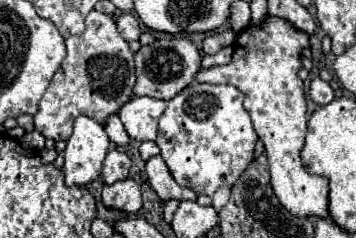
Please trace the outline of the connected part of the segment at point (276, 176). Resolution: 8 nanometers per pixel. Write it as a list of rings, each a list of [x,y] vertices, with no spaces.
[[[267,16],[263,24],[249,24],[241,34],[237,34],[237,40],[233,44],[235,52],[231,56],[231,62],[225,66],[213,66],[209,70],[201,70],[197,74],[197,82],[209,82],[209,84],[231,84],[239,88],[245,94],[245,110],[251,114],[253,128],[259,136],[259,140],[265,144],[265,152],[269,158],[269,172],[271,172],[271,186],[279,202],[293,214],[293,216],[321,216],[329,218],[327,214],[327,178],[323,176],[311,176],[301,164],[299,152],[305,144],[307,134],[307,104],[305,104],[305,86],[303,80],[297,76],[301,64],[301,52],[311,46],[309,34],[301,32],[299,28],[293,28],[287,20],[281,20],[277,16]]]

